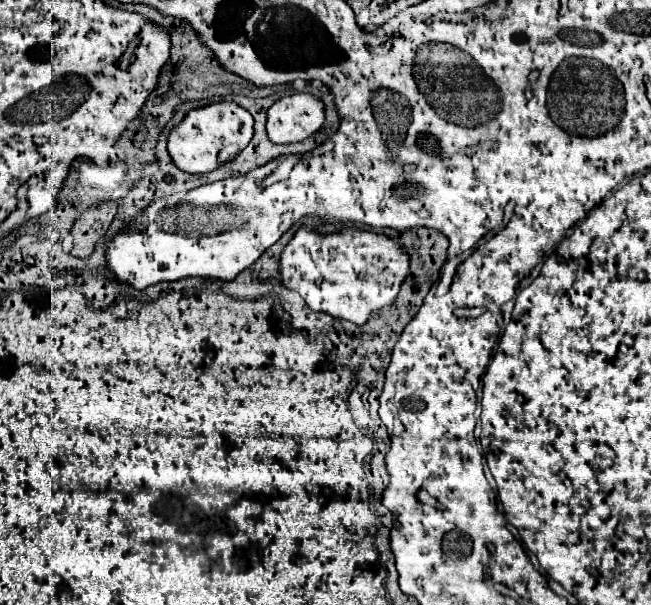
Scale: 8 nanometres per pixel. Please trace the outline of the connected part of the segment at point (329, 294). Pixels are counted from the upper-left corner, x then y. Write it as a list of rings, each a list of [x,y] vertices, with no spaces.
[[[302,226],[282,252],[280,274],[284,284],[298,290],[314,312],[326,312],[362,326],[370,316],[378,316],[380,308],[394,302],[400,284],[408,276],[408,262],[402,246],[382,234],[346,228],[320,236]]]

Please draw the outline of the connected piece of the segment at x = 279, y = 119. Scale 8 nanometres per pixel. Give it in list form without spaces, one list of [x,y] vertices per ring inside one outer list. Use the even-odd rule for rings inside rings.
[[[306,92],[280,98],[268,110],[268,136],[274,144],[300,142],[320,130],[324,124],[324,102]]]

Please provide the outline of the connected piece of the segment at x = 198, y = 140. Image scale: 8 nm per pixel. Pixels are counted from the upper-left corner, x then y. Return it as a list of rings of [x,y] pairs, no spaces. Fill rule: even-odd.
[[[216,102],[206,108],[190,110],[186,118],[170,132],[168,136],[168,152],[174,164],[190,174],[202,174],[218,168],[220,152],[226,150],[230,144],[238,150],[244,150],[252,140],[252,116],[234,102]]]

